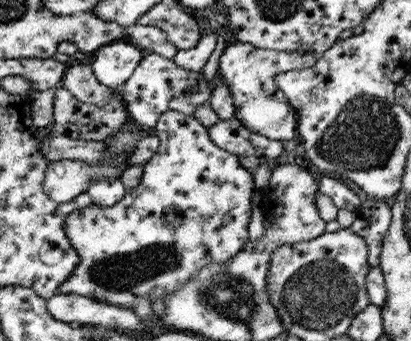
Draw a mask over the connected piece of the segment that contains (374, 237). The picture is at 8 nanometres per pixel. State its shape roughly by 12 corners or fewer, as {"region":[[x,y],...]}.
{"region":[[390,201],[361,202],[349,229],[366,239],[379,267],[393,216]]}

